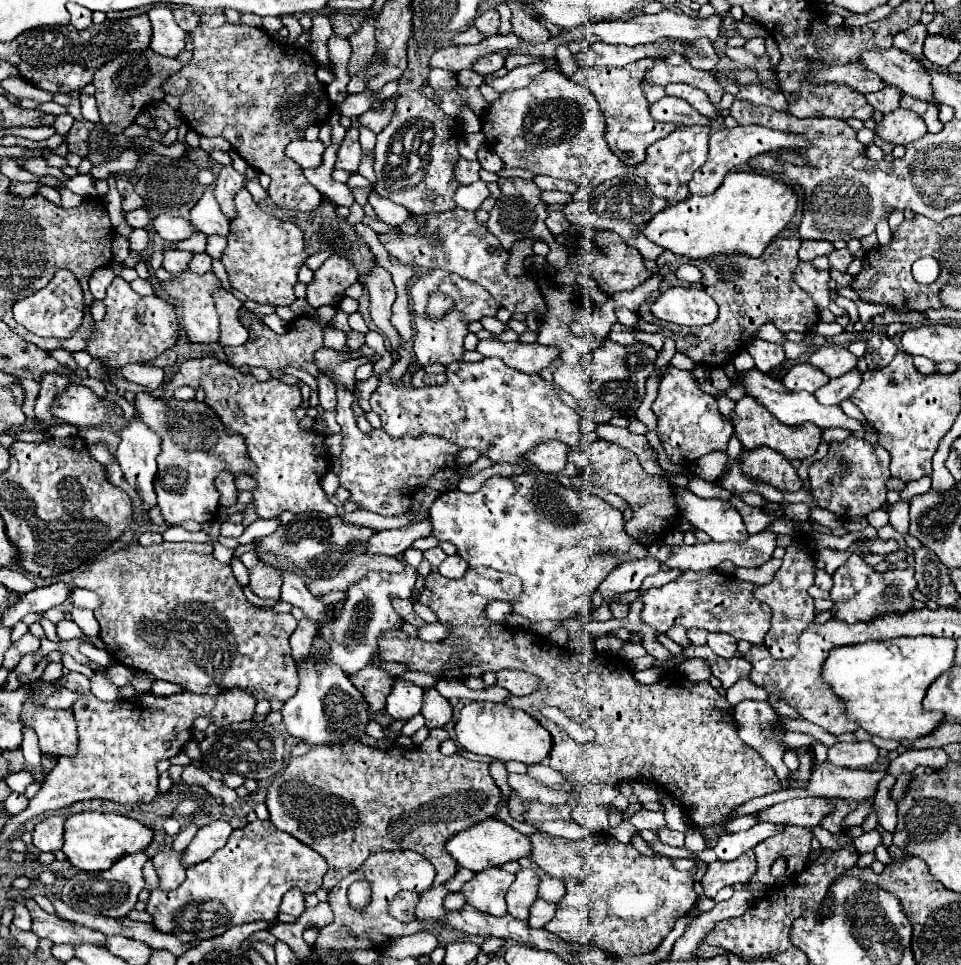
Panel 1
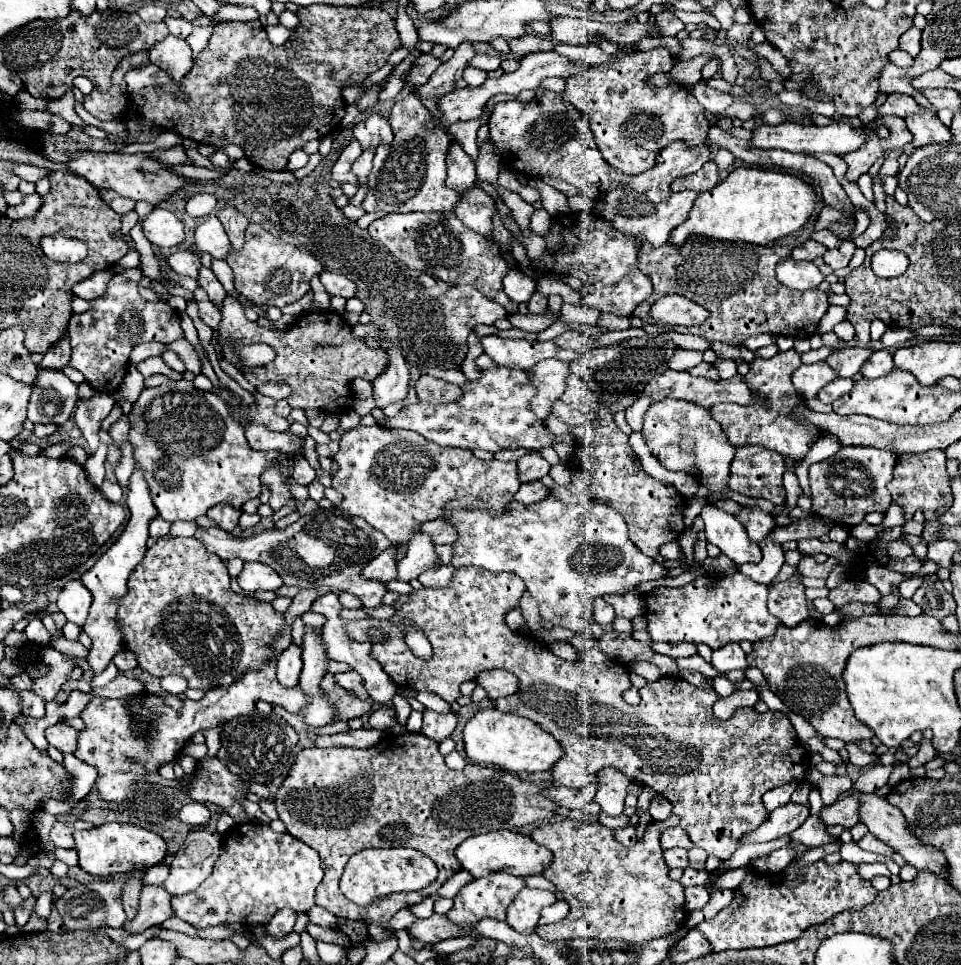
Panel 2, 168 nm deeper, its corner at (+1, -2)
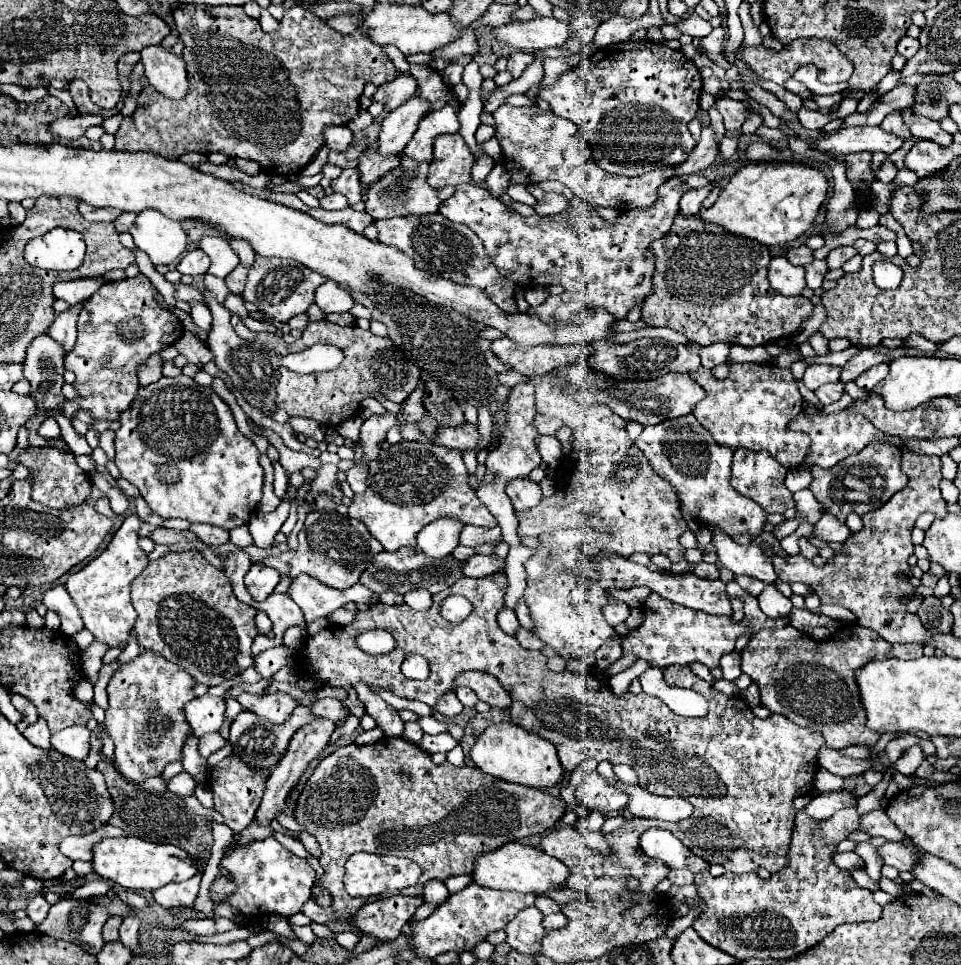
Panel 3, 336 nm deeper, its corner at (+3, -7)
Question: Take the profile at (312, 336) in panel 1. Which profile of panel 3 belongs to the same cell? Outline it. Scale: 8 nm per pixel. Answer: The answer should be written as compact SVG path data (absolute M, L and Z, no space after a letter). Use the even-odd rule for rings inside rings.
M237 315L231 317L231 325L239 337L247 339L249 343L259 343L259 345L275 351L277 355L303 351L315 343L335 345L343 351L345 359L341 361L341 365L327 373L299 375L299 373L293 373L293 371L281 367L281 379L277 385L277 405L283 411L287 411L287 415L291 415L291 417L307 417L307 419L315 419L317 423L321 423L325 427L337 427L341 421L345 421L357 413L363 399L385 397L393 403L403 403L419 385L419 369L409 359L405 359L403 351L389 337L377 337L371 331L359 329L357 325L341 327L341 325L329 323L327 319L315 321L315 323L307 325L303 335L293 345L285 343L281 339L281 335L277 335L277 333L249 331Z

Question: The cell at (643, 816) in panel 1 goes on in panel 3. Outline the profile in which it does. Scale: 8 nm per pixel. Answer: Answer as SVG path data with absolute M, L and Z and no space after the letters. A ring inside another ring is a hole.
M647 829L641 835L641 849L647 857L661 859L671 869L689 869L691 873L701 873L709 869L707 861L693 855L685 845L665 829Z

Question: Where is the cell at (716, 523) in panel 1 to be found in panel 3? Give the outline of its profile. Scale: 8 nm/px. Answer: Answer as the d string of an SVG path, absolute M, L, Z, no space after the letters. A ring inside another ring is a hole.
M713 529L713 543L723 567L733 571L735 575L749 575L753 579L765 581L767 585L773 585L779 579L771 559L761 551L759 545L739 545L719 529Z

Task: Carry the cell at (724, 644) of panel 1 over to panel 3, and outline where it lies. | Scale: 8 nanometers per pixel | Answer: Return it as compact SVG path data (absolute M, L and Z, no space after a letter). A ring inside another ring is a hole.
M737 651L721 657L721 669L723 669L723 677L733 681L741 675L741 657Z

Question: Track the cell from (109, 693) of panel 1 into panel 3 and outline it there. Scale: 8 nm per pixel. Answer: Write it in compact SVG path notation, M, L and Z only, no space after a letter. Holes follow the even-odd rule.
M129 513L123 525L113 535L107 549L89 565L85 565L81 571L71 573L65 583L65 589L69 591L73 603L77 605L81 613L85 629L89 629L95 635L95 641L103 641L109 647L125 647L129 641L129 631L133 629L137 619L137 611L131 605L129 591L131 591L133 579L149 563L147 555L137 545L139 541L137 529L141 527L141 523L143 521L137 515Z

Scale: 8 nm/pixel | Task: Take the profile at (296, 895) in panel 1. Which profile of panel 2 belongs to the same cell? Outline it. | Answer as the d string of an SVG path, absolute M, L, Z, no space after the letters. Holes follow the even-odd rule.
M281 908L281 910L273 916L273 920L265 926L265 930L267 930L267 934L281 938L281 936L285 936L285 934L289 934L289 932L293 930L295 920L297 920L297 912L295 912L295 910L291 910L291 908Z

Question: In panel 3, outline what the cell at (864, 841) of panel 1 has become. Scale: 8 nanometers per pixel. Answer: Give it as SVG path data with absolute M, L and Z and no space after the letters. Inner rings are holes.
M885 843L883 847L879 847L879 855L883 857L885 865L891 865L899 871L913 871L915 865L919 863L915 851L905 847L903 843Z

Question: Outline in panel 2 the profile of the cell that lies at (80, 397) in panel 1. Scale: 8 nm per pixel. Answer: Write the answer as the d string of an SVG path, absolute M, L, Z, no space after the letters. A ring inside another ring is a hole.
M39 370L27 416L33 424L65 424L79 400L77 384L59 370Z

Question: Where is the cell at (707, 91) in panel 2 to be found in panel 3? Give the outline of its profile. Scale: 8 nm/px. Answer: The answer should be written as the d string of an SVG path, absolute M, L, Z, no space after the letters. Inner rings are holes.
M725 97L717 99L717 109L723 115L723 123L727 131L739 131L747 119L747 113L751 111L743 101L733 101Z

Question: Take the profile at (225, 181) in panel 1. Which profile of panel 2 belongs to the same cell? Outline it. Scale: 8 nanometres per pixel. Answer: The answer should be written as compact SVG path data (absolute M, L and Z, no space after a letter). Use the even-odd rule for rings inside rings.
M227 204L225 208L219 210L217 218L221 220L229 240L231 240L231 246L233 248L241 248L243 246L243 240L245 240L245 228L249 224L249 218L243 216L239 210L235 210L235 206Z

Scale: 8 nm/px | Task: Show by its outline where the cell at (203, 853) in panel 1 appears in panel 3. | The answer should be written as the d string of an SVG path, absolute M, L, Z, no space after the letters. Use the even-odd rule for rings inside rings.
M201 873L197 877L191 877L189 881L181 881L177 885L169 885L165 889L157 889L153 893L153 899L157 905L171 909L171 907L191 907L197 893L199 893L199 883L201 883Z

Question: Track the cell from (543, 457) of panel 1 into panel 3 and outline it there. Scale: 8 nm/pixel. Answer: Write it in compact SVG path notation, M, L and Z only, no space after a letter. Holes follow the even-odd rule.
M525 477L509 481L507 487L505 487L505 493L511 499L515 511L527 511L543 499L539 485L531 479L525 479Z

